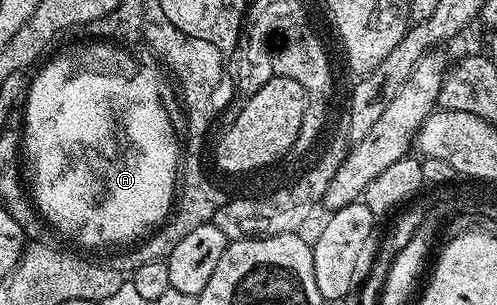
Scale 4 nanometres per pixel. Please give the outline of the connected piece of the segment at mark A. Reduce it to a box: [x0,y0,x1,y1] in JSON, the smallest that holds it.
[22,41,173,247]

